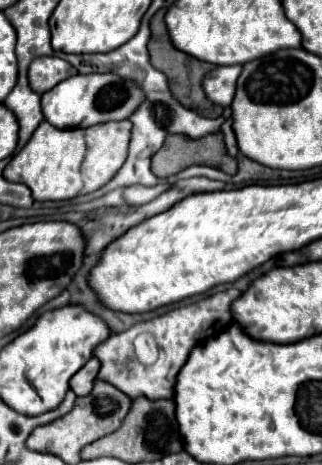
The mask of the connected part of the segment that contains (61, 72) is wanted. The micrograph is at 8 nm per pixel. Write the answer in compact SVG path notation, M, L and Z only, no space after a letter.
M36 57L30 65L28 79L30 79L30 87L42 95L48 89L52 89L54 85L58 85L60 81L64 81L76 73L78 71L60 57Z

